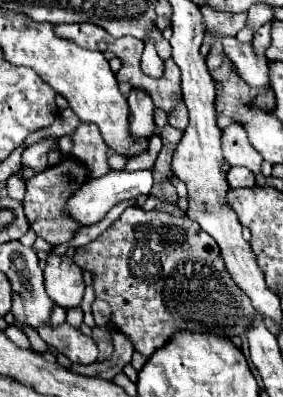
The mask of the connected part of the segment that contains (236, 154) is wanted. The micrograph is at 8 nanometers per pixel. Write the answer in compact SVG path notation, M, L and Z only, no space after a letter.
M238 122L230 124L222 132L222 154L230 166L246 166L254 174L262 172L260 168L262 168L264 160L262 160L262 156L258 156L258 152L254 152L254 146L248 144L246 130Z

